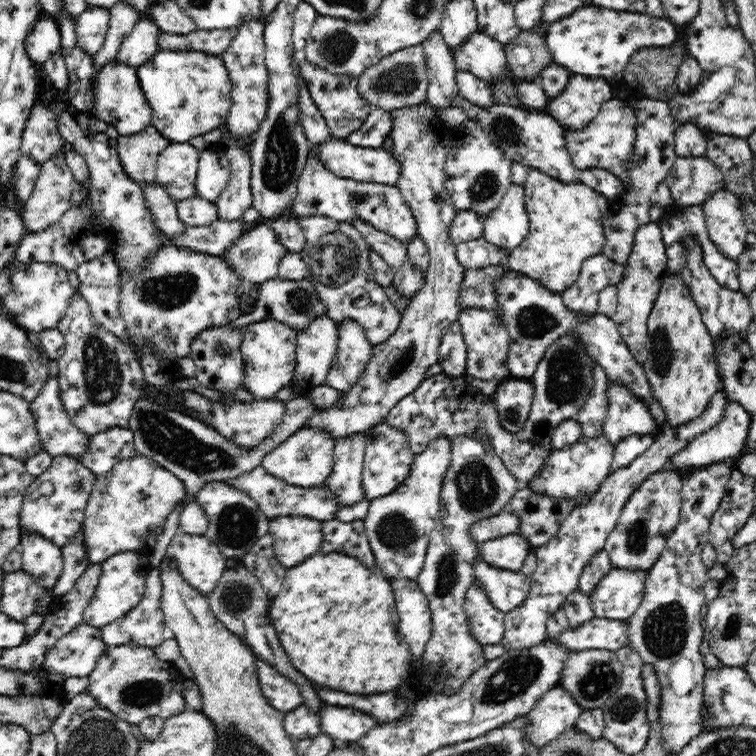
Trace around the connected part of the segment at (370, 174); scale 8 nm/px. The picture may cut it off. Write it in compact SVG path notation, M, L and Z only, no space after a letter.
M332 137L324 144L312 146L316 157L340 178L351 178L357 182L372 182L395 186L400 176L400 167L394 155L382 147L361 147L354 146L344 139Z

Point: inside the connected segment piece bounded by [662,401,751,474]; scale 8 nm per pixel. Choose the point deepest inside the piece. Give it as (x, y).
(724, 441)

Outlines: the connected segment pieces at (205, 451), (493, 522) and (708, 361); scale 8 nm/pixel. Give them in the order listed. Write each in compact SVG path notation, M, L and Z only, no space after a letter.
M298 396L286 401L285 407L286 412L282 416L282 422L275 431L258 446L245 448L222 436L216 429L204 424L198 417L194 420L194 415L193 418L184 416L184 414L180 416L180 412L166 410L160 404L154 404L150 400L142 400L138 406L135 406L128 427L133 432L138 455L146 456L154 463L169 470L185 486L183 503L173 507L172 512L165 520L162 534L158 536L156 544L146 550L148 560L154 569L158 568L161 560L164 559L168 545L175 534L179 532L180 510L189 503L188 500L194 498L206 484L213 485L216 482L228 480L228 478L238 478L238 476L260 467L264 455L294 434L318 410L308 396Z
M502 512L496 516L478 520L476 524L472 524L470 535L476 541L476 544L486 542L493 538L500 538L507 534L518 533L520 522L518 517L512 513Z
M667 274L648 318L647 359L640 364L654 399L666 413L667 426L677 427L699 417L715 392L723 390L716 353L701 312L679 274Z

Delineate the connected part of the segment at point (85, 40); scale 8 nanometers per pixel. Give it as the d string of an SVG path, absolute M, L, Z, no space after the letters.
M89 6L82 14L70 16L74 23L78 48L94 56L104 44L109 27L109 9Z

